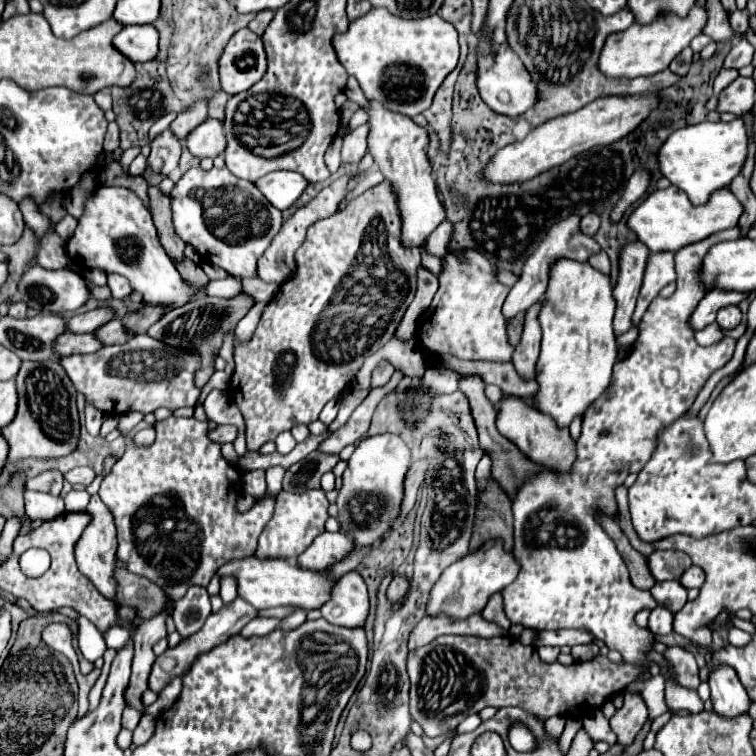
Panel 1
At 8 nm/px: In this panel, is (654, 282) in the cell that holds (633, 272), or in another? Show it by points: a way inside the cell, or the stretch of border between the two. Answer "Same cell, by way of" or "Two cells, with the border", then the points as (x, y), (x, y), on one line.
Two cells, with the border (632, 326), (633, 313), (635, 312), (636, 302), (639, 298), (641, 287), (643, 286), (646, 262), (648, 256), (650, 255), (650, 252)

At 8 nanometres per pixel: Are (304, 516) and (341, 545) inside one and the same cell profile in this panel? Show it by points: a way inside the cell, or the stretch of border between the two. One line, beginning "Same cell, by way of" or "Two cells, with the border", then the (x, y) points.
Two cells, with the border (296, 557), (301, 555), (307, 547), (311, 546), (315, 537), (326, 531)

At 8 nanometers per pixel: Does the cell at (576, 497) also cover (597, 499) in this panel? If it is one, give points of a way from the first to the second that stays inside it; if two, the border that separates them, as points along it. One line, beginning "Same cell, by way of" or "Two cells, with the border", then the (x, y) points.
Same cell, by way of (577, 494)

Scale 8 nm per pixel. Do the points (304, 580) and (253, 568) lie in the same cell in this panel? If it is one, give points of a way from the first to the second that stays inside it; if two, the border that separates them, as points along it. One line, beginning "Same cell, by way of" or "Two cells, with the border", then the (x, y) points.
Same cell, by way of (279, 573)

